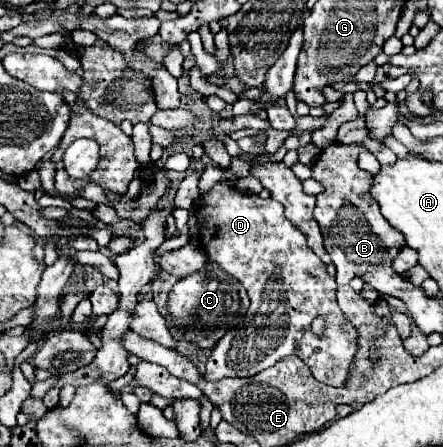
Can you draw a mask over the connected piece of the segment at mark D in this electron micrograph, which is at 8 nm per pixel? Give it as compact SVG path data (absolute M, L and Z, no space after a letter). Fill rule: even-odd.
M215 184L213 190L201 198L199 206L199 216L203 218L201 246L205 254L211 260L219 262L219 266L231 276L235 276L245 286L251 298L245 322L241 326L235 326L233 330L227 330L225 336L211 350L205 378L249 378L265 368L271 368L281 358L295 354L311 368L313 376L319 382L337 388L345 386L359 348L359 330L351 322L347 322L345 314L335 302L335 278L327 274L323 260L307 246L307 238L303 238L303 234L285 218L283 206L273 198L263 200L257 194L243 194L237 188L223 184ZM315 318L325 320L325 336L313 336L311 324Z

